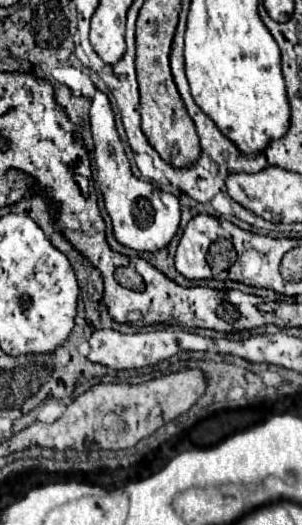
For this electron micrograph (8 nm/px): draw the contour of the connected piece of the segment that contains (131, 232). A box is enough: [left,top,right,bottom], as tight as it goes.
[90,91,180,251]

